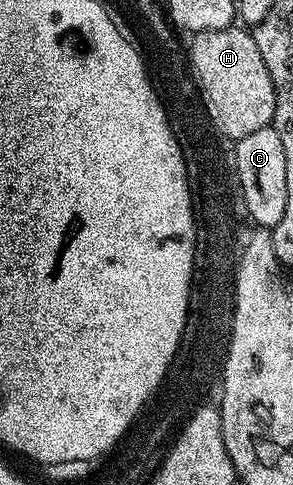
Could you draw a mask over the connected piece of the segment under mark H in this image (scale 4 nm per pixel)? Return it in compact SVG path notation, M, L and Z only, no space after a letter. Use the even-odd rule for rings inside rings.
M232 26L197 32L190 40L191 72L200 86L205 110L216 122L220 135L234 142L268 127L275 118L275 91L254 35L246 27Z

